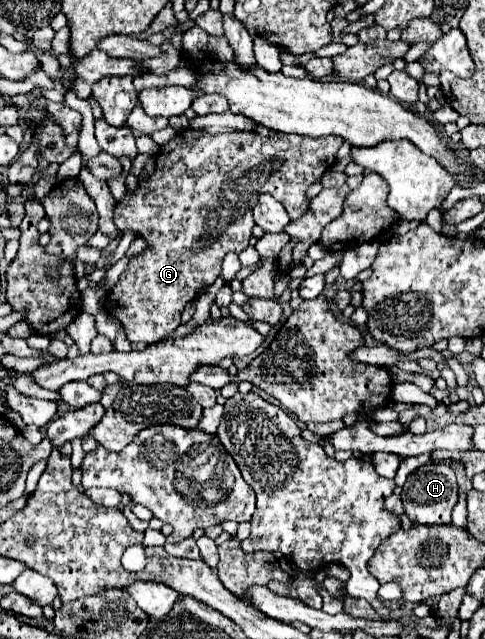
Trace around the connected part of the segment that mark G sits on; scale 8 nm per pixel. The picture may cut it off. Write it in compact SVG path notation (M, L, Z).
M185 129L165 143L155 155L155 171L147 179L141 179L133 191L127 189L115 209L115 225L119 229L131 229L147 241L145 251L127 263L117 285L107 295L107 305L111 307L105 309L121 321L127 339L131 343L141 341L151 345L179 327L185 305L219 277L223 257L229 251L241 253L249 245L255 225L251 211L261 193L273 195L285 205L291 219L299 219L309 205L305 197L307 187L331 169L341 143L339 137L311 139L285 133L277 133L275 137L262 137L257 133L211 135L197 129Z

